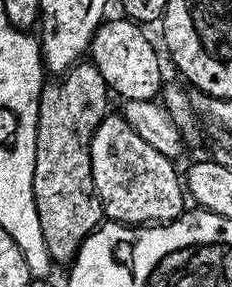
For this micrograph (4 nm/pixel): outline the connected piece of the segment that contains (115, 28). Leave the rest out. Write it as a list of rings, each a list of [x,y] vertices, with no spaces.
[[[125,16],[117,17],[103,21],[102,25],[98,27],[93,40],[90,41],[89,61],[94,63],[94,67],[98,69],[100,76],[104,76],[107,87],[113,93],[115,90],[119,94],[119,99],[157,99],[164,86],[162,62],[158,59],[158,54],[154,51],[149,36],[142,31],[145,29],[139,23]]]

